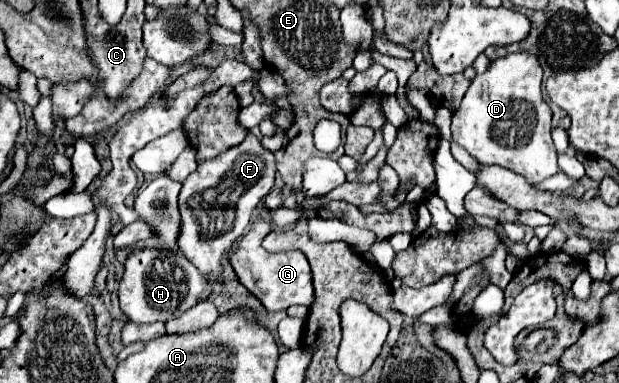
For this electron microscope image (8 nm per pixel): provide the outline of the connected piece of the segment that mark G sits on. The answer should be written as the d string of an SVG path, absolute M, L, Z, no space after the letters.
M256 219L248 233L242 237L238 247L230 253L230 265L238 277L238 281L266 307L266 311L284 311L290 305L308 305L314 301L314 287L308 259L300 251L280 251L270 253L262 247L264 237L274 231L272 225L264 219Z

